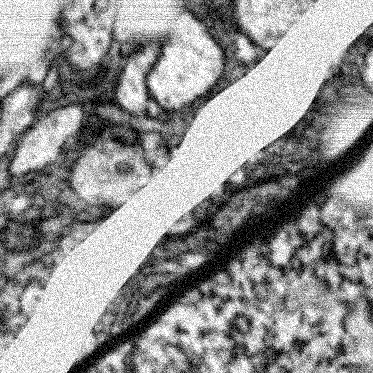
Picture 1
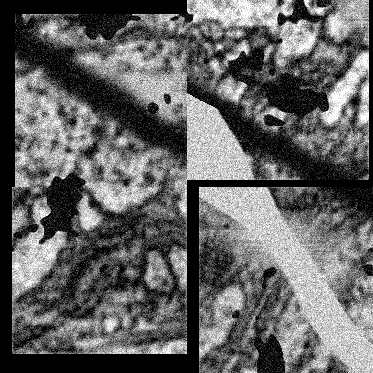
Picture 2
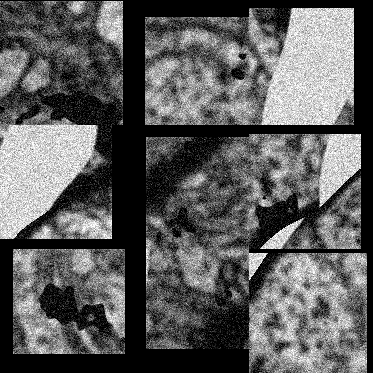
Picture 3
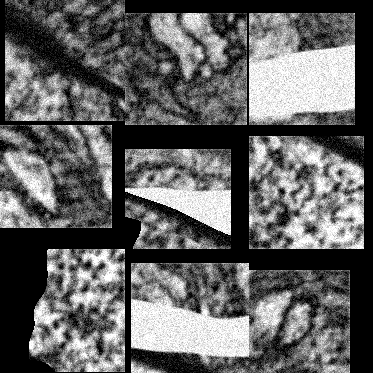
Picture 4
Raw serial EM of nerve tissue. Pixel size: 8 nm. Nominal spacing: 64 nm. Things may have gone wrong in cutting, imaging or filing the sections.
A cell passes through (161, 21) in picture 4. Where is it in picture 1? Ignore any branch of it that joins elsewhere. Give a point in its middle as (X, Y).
(193, 58)

